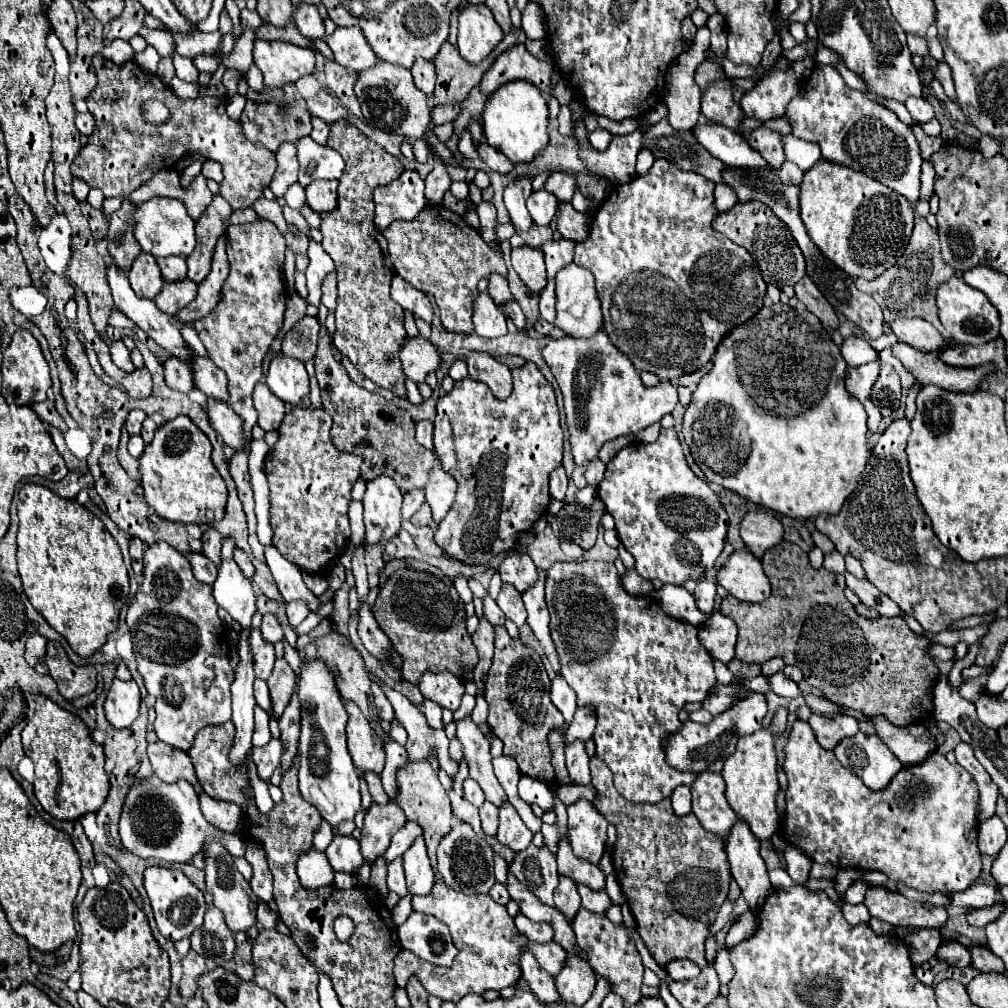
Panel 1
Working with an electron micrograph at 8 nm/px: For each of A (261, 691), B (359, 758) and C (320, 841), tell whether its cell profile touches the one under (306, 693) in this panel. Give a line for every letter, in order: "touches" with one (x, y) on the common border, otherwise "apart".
A: apart
B: touches (346, 739)
C: touches (329, 823)

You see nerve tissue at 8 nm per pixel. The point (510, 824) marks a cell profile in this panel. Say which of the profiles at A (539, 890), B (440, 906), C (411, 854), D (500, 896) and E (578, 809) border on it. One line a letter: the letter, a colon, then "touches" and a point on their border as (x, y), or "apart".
A: touches (524, 849)
B: apart
C: apart
D: apart
E: apart

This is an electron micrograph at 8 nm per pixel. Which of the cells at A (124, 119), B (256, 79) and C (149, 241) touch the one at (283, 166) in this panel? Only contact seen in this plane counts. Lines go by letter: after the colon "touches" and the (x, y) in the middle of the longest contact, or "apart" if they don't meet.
A: touches (275, 169)
B: apart
C: apart

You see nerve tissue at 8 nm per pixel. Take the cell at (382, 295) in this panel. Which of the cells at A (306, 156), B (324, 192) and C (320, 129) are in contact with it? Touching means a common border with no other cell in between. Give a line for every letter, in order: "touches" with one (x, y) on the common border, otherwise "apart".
A: touches (341, 157)
B: touches (336, 201)
C: touches (327, 134)

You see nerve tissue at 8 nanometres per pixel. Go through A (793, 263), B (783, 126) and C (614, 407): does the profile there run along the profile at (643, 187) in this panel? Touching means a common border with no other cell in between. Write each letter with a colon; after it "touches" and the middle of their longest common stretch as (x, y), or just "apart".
A: touches (741, 247)
B: apart
C: touches (620, 351)

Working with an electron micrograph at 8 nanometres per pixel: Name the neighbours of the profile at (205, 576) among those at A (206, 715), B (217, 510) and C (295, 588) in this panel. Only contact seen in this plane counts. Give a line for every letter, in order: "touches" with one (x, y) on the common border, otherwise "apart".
A: touches (193, 572)
B: apart
C: apart

